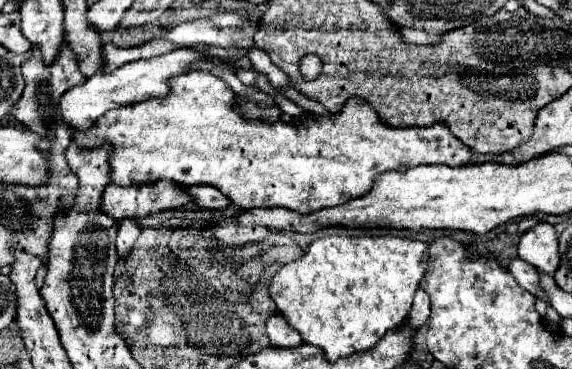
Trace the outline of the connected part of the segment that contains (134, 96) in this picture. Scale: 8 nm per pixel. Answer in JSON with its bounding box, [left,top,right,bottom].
[60,47,240,131]

